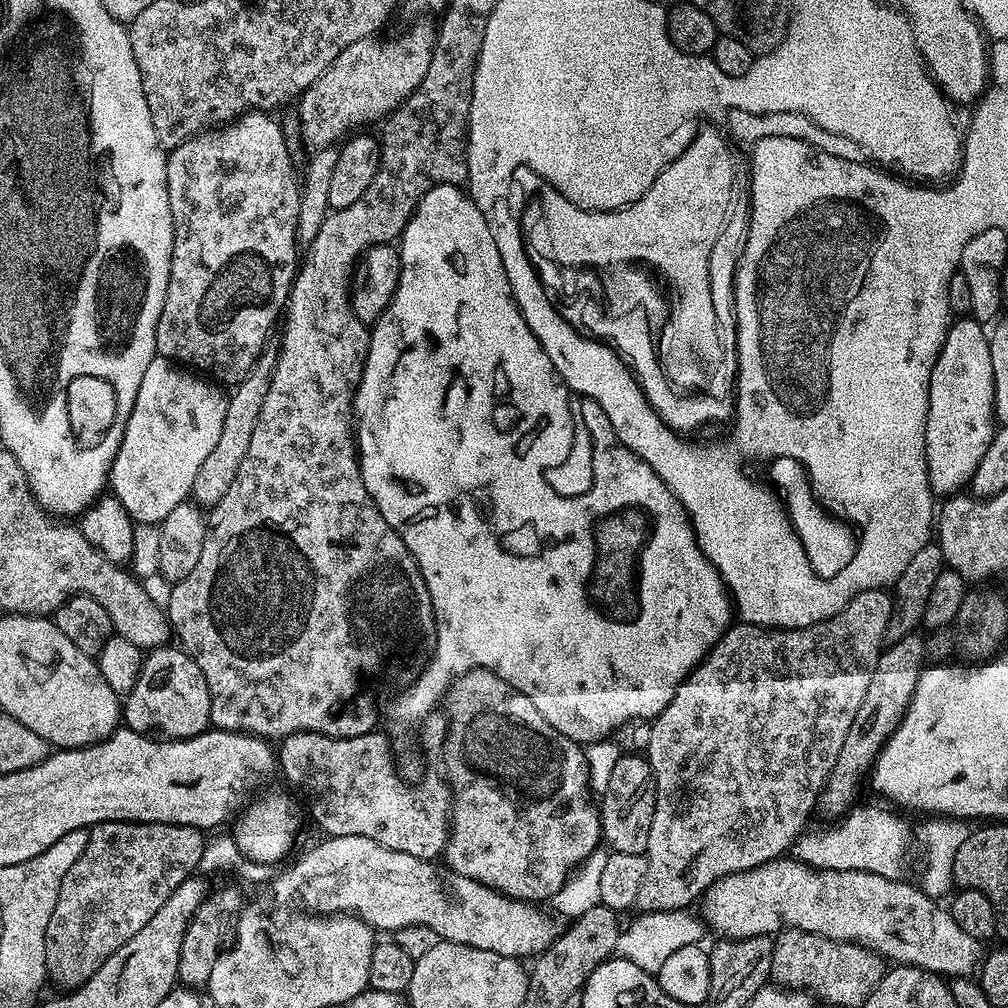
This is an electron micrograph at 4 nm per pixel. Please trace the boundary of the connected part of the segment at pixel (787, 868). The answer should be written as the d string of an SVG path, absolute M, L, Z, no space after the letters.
M781 858L779 860L771 860L769 864L762 864L757 868L751 868L749 872L735 872L729 876L723 876L720 880L716 880L709 885L707 891L702 897L702 905L704 904L704 914L702 920L705 925L714 931L720 932L724 938L739 938L741 936L772 936L779 933L781 929L797 928L803 932L813 932L819 936L825 936L831 940L848 940L852 944L860 944L863 948L869 948L872 952L879 953L884 957L885 961L895 962L900 966L911 966L913 968L925 968L927 972L934 972L941 978L968 978L979 969L980 961L986 955L986 948L983 943L974 938L970 938L970 934L966 934L966 930L962 930L962 926L958 926L958 922L954 922L951 911L947 907L939 908L937 901L929 896L924 890L915 883L903 884L903 879L892 879L890 877L882 877L881 874L866 873L862 870L842 870L838 872L832 869L812 868L810 865L801 863L796 858Z

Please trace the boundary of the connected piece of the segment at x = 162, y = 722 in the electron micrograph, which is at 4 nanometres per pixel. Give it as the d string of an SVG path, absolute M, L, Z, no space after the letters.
M176 646L153 648L143 657L140 673L134 682L134 686L123 697L122 720L134 732L163 734L168 738L188 741L191 736L197 736L209 731L212 724L212 715L210 714L211 701L210 690L206 686L206 678L187 652Z

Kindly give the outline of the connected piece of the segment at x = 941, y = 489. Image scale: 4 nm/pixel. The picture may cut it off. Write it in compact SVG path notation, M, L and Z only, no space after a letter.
M960 318L948 329L944 344L932 367L928 383L928 417L924 423L924 466L928 471L928 487L933 497L948 498L959 493L960 488L971 481L974 470L986 446L992 440L994 431L993 378L990 366L988 336L983 332L981 321Z

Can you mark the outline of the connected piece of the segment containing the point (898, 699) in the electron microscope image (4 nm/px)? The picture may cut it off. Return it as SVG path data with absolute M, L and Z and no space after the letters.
M913 634L888 644L881 651L870 674L870 686L866 686L866 694L862 694L862 706L858 706L858 714L854 714L854 722L850 726L850 732L846 734L846 742L842 742L842 750L838 750L832 772L824 781L824 791L818 801L821 809L829 808L830 811L840 814L853 807L852 799L856 796L860 775L863 772L865 775L871 769L877 753L900 724L912 700L922 663L925 661L924 642L923 635Z

